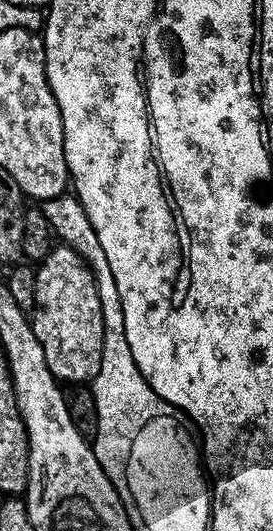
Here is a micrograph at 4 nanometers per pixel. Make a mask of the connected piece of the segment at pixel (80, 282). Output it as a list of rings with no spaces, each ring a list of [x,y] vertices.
[[[58,243],[37,266],[34,278],[36,299],[32,324],[36,339],[40,339],[40,347],[44,350],[48,371],[52,371],[59,383],[93,382],[100,371],[106,334],[94,270],[76,250],[65,243]]]

